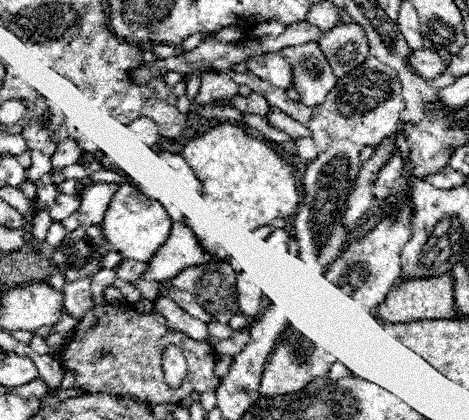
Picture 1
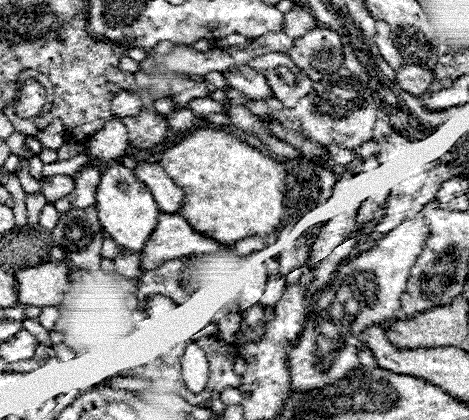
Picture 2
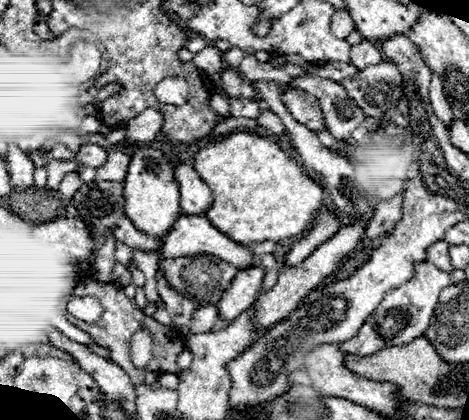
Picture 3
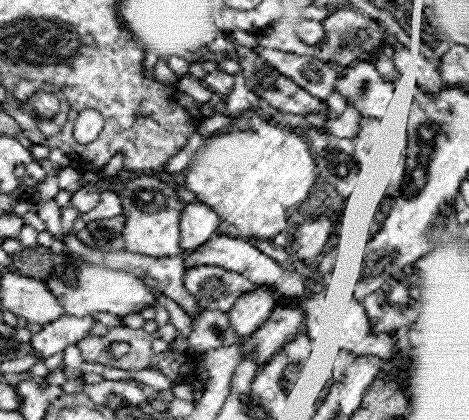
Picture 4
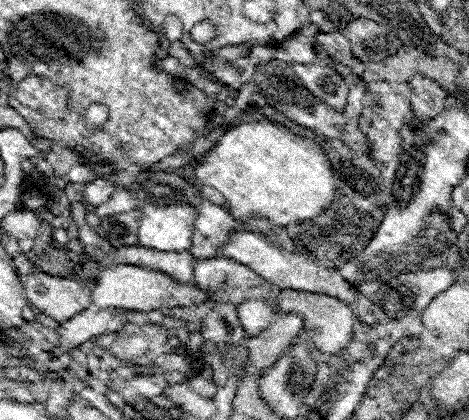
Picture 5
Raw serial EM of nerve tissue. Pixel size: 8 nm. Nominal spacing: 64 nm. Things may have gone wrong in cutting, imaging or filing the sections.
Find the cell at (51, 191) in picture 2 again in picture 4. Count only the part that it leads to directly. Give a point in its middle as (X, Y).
(85, 199)

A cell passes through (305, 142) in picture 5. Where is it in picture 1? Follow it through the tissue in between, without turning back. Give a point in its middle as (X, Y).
(245, 186)

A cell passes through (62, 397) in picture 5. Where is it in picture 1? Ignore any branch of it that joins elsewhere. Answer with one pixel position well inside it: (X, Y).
(11, 411)

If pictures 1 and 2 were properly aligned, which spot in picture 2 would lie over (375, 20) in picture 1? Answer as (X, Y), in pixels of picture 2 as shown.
(347, 31)

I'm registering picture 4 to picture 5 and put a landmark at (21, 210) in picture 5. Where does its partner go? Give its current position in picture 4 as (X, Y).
(10, 215)

